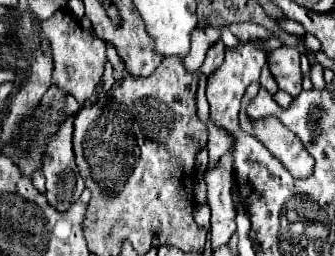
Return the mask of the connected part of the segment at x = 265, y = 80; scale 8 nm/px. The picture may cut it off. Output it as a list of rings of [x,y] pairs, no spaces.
[[[265,65],[263,67],[263,71],[261,71],[261,87],[263,89],[267,89],[269,93],[275,93],[277,91],[277,83],[275,83],[275,79],[273,79],[273,75],[271,75],[271,71],[269,71],[269,67]]]

